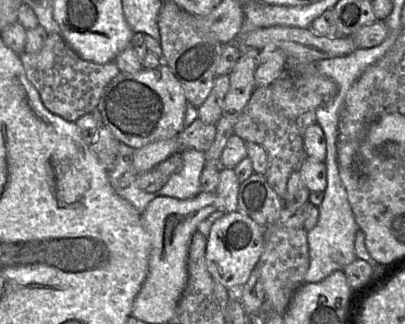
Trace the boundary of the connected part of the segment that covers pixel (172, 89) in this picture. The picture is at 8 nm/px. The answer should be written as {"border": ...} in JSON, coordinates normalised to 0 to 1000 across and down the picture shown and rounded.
{"border":[[[398,198],[383,213],[353,210],[331,228],[296,222],[262,265],[240,336],[254,386],[296,438],[341,460],[368,441],[440,420],[457,395],[462,318],[447,256],[415,201]]]}

